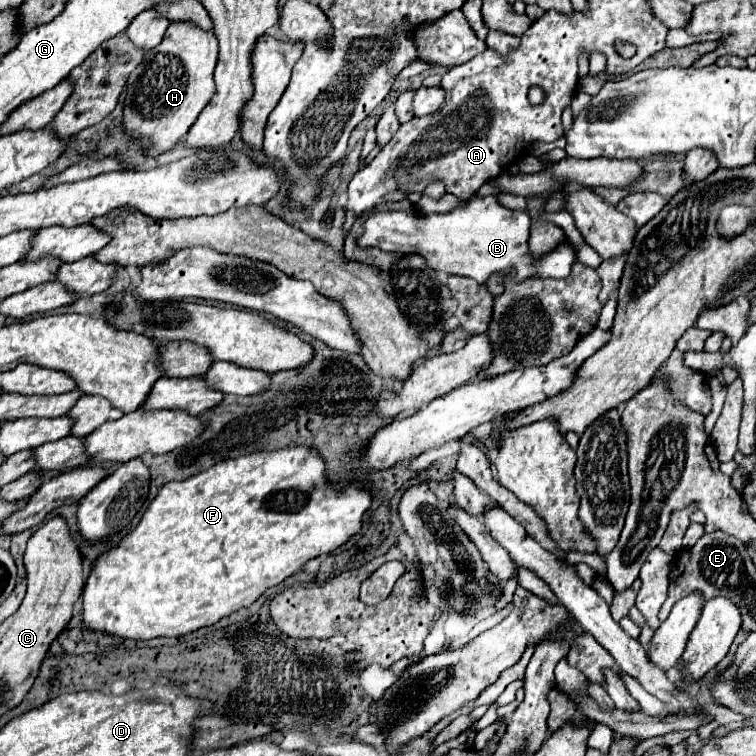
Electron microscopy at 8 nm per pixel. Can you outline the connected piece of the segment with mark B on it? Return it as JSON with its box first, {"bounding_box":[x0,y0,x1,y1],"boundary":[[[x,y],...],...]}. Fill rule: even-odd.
{"bounding_box":[358,196,576,284],"boundary":[[[496,196],[486,198],[470,198],[466,208],[454,208],[448,214],[426,214],[424,218],[416,220],[412,214],[406,212],[380,212],[372,214],[366,220],[364,234],[358,240],[360,246],[374,246],[384,252],[400,252],[400,254],[420,254],[428,260],[428,266],[434,270],[442,270],[446,274],[458,274],[474,278],[476,282],[486,284],[488,276],[492,272],[506,272],[508,268],[516,268],[516,280],[524,280],[530,276],[542,276],[542,278],[566,278],[570,274],[570,266],[576,260],[574,246],[564,242],[554,252],[546,254],[540,260],[534,260],[528,256],[528,214],[518,210],[508,210],[498,204]]]}

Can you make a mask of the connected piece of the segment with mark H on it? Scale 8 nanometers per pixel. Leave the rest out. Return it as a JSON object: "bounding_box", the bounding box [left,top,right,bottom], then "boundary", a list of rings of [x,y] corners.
{"bounding_box":[122,22,218,158],"boundary":[[[188,22],[170,24],[164,34],[164,40],[154,50],[144,52],[142,62],[134,68],[134,72],[130,74],[130,78],[126,82],[122,126],[124,126],[126,136],[130,136],[132,140],[140,140],[144,144],[142,152],[146,158],[154,158],[154,156],[174,148],[180,142],[180,138],[188,132],[188,128],[194,124],[198,114],[208,106],[210,98],[214,98],[214,94],[216,94],[216,86],[214,86],[216,60],[218,60],[218,40],[216,40],[214,32],[212,30],[204,32]]]}

